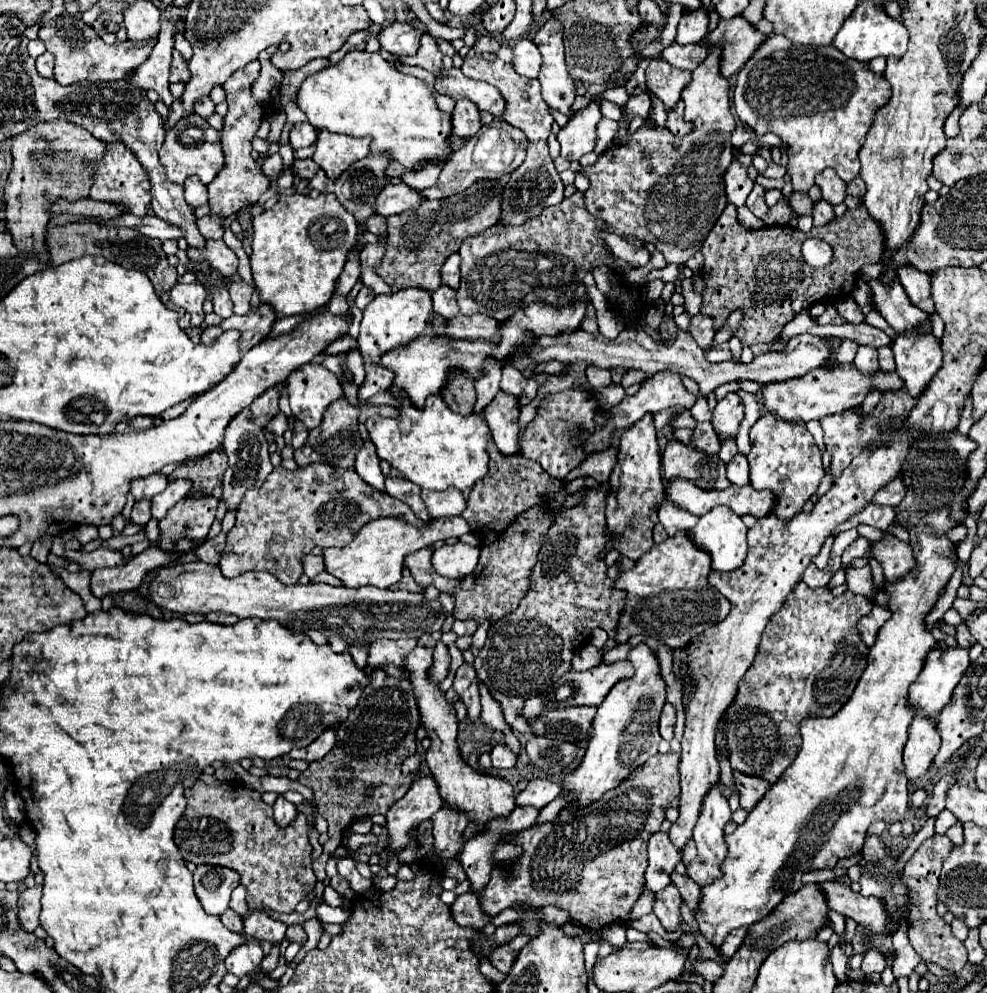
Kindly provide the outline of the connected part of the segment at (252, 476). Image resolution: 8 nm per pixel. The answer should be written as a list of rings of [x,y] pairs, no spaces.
[[[251,408],[241,410],[225,428],[225,438],[223,438],[223,450],[229,456],[229,468],[223,476],[223,494],[219,498],[219,502],[227,504],[229,512],[235,512],[237,506],[243,500],[243,494],[251,488],[259,488],[263,486],[265,478],[271,474],[273,466],[269,460],[269,444],[265,440],[265,430],[259,428],[253,422],[253,412]]]

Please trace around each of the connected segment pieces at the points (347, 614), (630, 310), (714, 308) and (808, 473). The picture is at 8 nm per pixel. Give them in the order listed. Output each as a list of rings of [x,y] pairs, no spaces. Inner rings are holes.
[[[191,562],[191,564],[177,564],[173,568],[155,568],[149,570],[147,576],[151,576],[149,582],[149,600],[157,606],[179,612],[179,614],[209,614],[209,612],[225,612],[235,614],[237,618],[261,618],[261,620],[281,620],[291,632],[307,632],[311,628],[323,630],[329,646],[333,652],[349,652],[355,660],[355,664],[365,670],[367,668],[367,654],[371,642],[377,638],[421,638],[423,634],[431,634],[435,630],[441,630],[445,614],[441,610],[439,600],[425,600],[423,594],[411,594],[405,590],[381,590],[375,586],[363,586],[363,588],[335,588],[329,584],[283,584],[273,574],[267,572],[245,572],[235,578],[225,578],[221,574],[221,568],[217,564],[207,562]]]
[[[575,192],[571,198],[543,210],[539,218],[531,218],[531,222],[525,222],[523,226],[495,224],[489,230],[467,238],[459,250],[463,262],[457,302],[461,312],[465,316],[481,312],[505,322],[533,302],[565,308],[573,302],[575,290],[583,284],[583,278],[597,266],[607,266],[613,270],[609,276],[611,292],[607,298],[611,302],[623,302],[625,314],[635,314],[639,292],[625,288],[617,258],[603,240],[603,234],[609,232],[609,226],[587,214],[583,194]]]
[[[727,204],[709,232],[701,254],[705,256],[701,270],[701,278],[705,280],[701,312],[713,316],[715,328],[719,330],[735,308],[743,308],[745,320],[739,330],[735,330],[735,336],[751,346],[757,342],[773,342],[791,318],[815,302],[849,298],[861,266],[875,264],[883,256],[883,236],[879,234],[879,226],[871,222],[867,210],[863,210],[863,204],[855,210],[847,210],[843,218],[835,218],[831,224],[811,228],[809,234],[791,226],[747,230],[737,220],[737,208]],[[809,236],[831,244],[835,256],[829,266],[809,268],[803,260],[801,244]]]
[[[773,414],[761,416],[755,426],[751,428],[751,452],[749,452],[749,482],[755,490],[771,490],[775,496],[775,506],[771,510],[771,516],[777,516],[781,522],[789,522],[795,514],[801,512],[803,504],[817,492],[819,482],[823,478],[823,466],[821,466],[821,452],[815,446],[813,436],[805,428],[805,422],[787,422],[781,418],[775,418]]]

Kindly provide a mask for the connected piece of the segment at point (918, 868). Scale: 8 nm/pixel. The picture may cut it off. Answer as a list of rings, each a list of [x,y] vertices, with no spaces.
[[[931,836],[929,840],[925,840],[917,852],[911,856],[911,860],[905,864],[903,868],[903,882],[909,890],[907,898],[909,898],[909,942],[915,948],[915,952],[927,960],[933,962],[937,966],[941,966],[943,970],[949,970],[953,974],[961,972],[963,966],[967,964],[967,950],[963,946],[961,940],[957,940],[951,934],[951,926],[945,924],[943,918],[937,916],[935,906],[937,906],[937,886],[939,886],[939,872],[941,866],[945,862],[945,858],[949,856],[949,852],[953,850],[953,842],[947,836]]]

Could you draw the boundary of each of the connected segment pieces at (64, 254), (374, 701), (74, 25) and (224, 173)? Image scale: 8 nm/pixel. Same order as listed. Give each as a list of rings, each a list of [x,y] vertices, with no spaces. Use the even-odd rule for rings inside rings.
[[[79,220],[79,222],[67,224],[67,226],[57,226],[57,228],[49,230],[45,242],[49,246],[51,264],[55,264],[55,266],[81,258],[81,256],[87,256],[87,254],[93,254],[93,256],[105,256],[107,260],[121,264],[123,268],[135,268],[135,270],[145,272],[149,276],[149,280],[153,282],[157,294],[165,294],[177,284],[177,270],[173,266],[169,266],[167,256],[161,250],[161,242],[137,234],[133,228],[109,228],[109,226],[103,226],[97,222]]]
[[[377,668],[369,674],[369,684],[363,688],[355,710],[349,710],[347,720],[343,726],[339,726],[335,748],[325,758],[311,762],[309,768],[301,772],[299,782],[313,790],[317,810],[329,824],[329,842],[323,844],[323,854],[315,860],[313,868],[317,880],[325,880],[325,864],[341,846],[341,838],[349,822],[353,822],[353,818],[381,814],[391,806],[391,802],[363,802],[365,786],[375,784],[389,792],[401,782],[401,764],[417,750],[415,730],[419,722],[421,716],[413,684],[407,680],[397,680],[385,670]],[[355,784],[359,790],[351,794]]]
[[[63,14],[47,24],[41,24],[39,38],[45,42],[47,50],[55,54],[55,80],[61,86],[77,84],[77,82],[109,82],[109,80],[125,80],[135,68],[139,68],[147,56],[151,54],[151,46],[129,46],[129,42],[121,44],[105,44],[97,32],[83,24],[81,18]]]
[[[255,60],[255,62],[235,70],[235,74],[231,74],[231,78],[223,84],[225,94],[227,94],[227,104],[229,104],[229,112],[225,116],[225,128],[221,130],[225,166],[215,176],[215,180],[207,186],[211,214],[217,214],[221,218],[229,216],[231,212],[239,212],[245,206],[255,204],[259,200],[259,196],[269,188],[269,180],[261,176],[261,168],[255,164],[255,160],[251,156],[251,138],[255,136],[261,118],[273,110],[267,104],[255,102],[251,96],[251,84],[259,76],[259,70],[261,70],[261,64],[259,64],[259,60]]]

